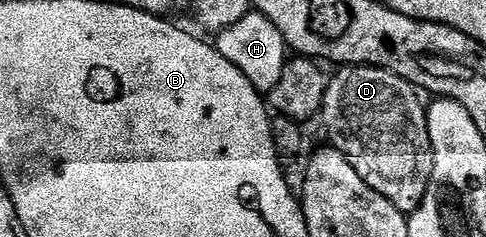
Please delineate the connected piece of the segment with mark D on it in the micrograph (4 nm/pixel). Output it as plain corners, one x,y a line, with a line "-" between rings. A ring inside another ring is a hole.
348,65
337,70
339,73
329,78
320,121
330,132
333,148
342,150
345,157
360,171
360,175
378,193
382,193
407,215
417,209
426,194
426,184
430,182
434,166
434,148
430,142
427,106
422,105
418,93
409,85
403,74
380,65

